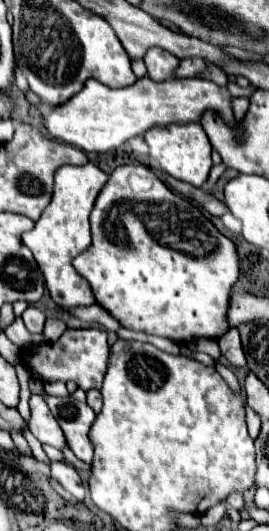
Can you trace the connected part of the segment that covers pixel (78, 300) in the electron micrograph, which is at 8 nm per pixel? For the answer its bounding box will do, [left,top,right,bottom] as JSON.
[23,162,109,308]

